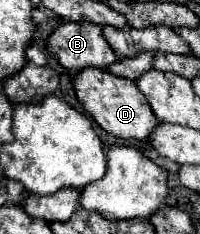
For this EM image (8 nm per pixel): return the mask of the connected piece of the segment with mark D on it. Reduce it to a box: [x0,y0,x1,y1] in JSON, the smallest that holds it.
[73,67,161,141]

